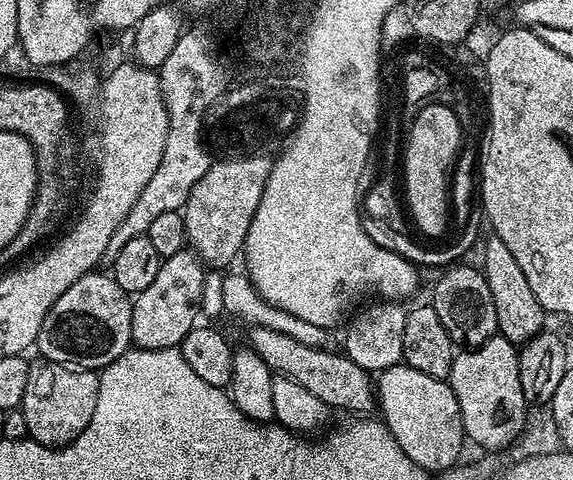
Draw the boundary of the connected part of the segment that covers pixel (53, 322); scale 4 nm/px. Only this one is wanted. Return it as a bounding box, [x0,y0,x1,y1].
[35,273,133,371]

